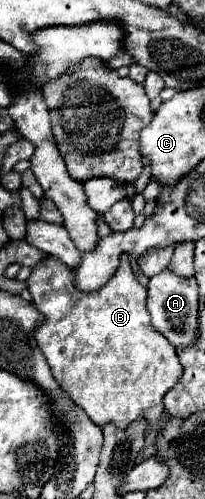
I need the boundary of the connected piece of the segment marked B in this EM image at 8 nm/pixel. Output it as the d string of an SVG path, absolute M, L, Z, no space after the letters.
M126 255L116 275L98 291L82 293L72 285L74 269L48 257L32 269L28 291L46 321L34 337L42 349L54 379L82 407L96 425L114 423L126 429L136 419L146 419L154 429L162 423L164 395L182 377L176 347L150 325L146 287L138 283Z

